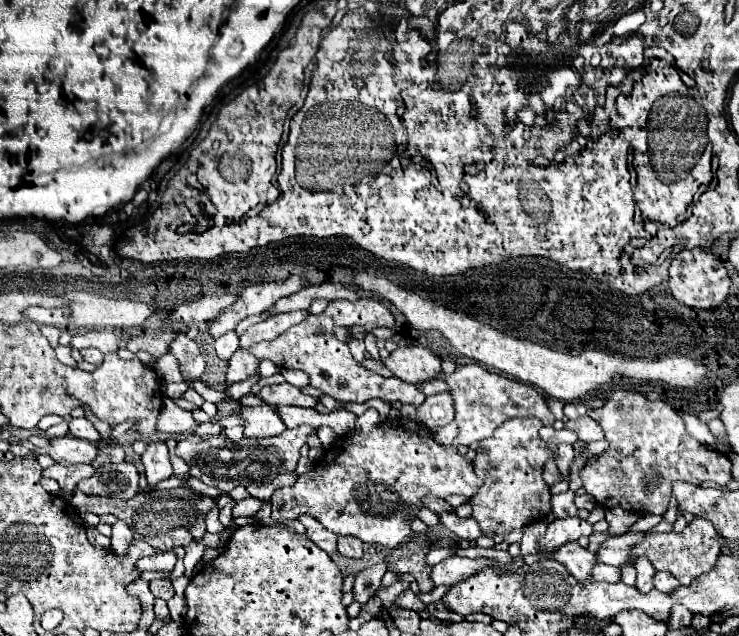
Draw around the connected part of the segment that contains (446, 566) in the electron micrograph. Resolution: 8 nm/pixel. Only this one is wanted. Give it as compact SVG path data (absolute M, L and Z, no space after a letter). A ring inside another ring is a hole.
M452 556L432 568L432 582L436 586L454 586L460 580L466 580L474 576L476 572L484 568L492 568L498 574L512 574L524 566L522 558L514 558L510 564L502 564L492 558L462 558L462 556Z

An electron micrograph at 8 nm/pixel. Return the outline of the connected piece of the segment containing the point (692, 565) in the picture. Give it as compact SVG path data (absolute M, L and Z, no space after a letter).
M694 518L682 534L676 534L676 532L670 532L670 534L648 532L648 534L644 534L644 540L630 548L630 554L632 554L632 564L640 556L644 556L652 562L652 566L656 570L670 572L674 578L678 578L678 582L682 586L690 586L698 576L706 574L716 564L716 558L720 554L720 546L716 542L714 524L704 518Z

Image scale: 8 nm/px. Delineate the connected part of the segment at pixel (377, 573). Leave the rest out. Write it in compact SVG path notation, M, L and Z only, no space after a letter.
M382 560L382 562L372 564L372 566L368 566L356 574L352 594L360 606L364 606L376 594L376 590L380 588L380 580L382 580L386 570L388 570L388 564L384 564L384 560Z

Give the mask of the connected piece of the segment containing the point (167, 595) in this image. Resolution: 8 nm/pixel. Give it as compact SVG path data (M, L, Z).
M152 580L150 582L150 590L156 598L162 598L162 600L170 600L174 596L174 588L172 588L172 582L170 580Z

